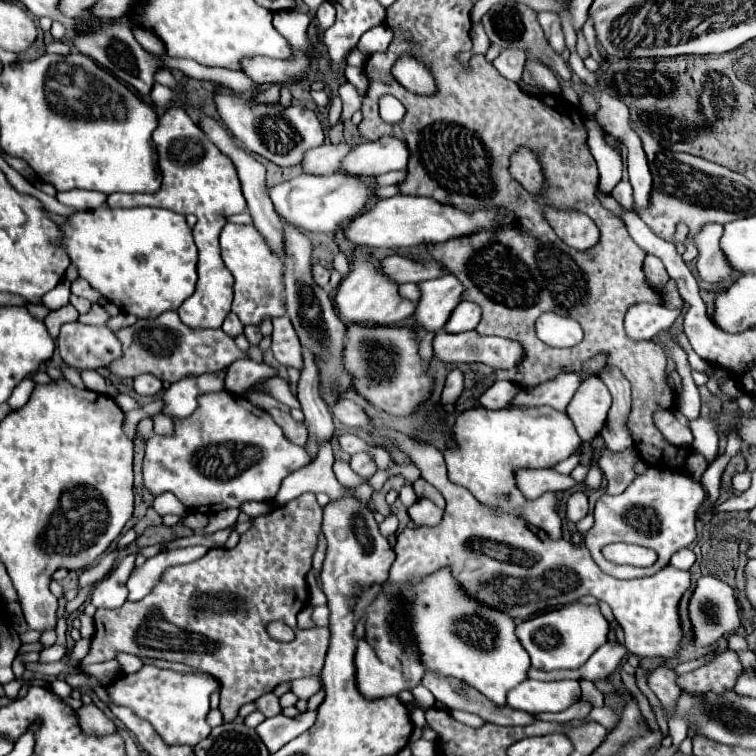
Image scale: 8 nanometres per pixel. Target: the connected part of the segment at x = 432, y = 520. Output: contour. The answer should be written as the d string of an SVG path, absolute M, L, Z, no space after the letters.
M420 498L408 508L408 516L416 526L436 526L441 522L443 513L444 511L428 498Z

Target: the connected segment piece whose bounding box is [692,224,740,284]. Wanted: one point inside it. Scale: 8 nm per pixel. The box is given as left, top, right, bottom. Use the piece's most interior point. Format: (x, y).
(713, 267)

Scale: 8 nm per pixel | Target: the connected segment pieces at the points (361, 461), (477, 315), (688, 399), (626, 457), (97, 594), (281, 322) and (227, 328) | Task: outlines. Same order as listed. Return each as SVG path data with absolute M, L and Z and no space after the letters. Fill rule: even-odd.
M360 452L360 454L354 454L350 458L350 468L360 476L360 478L370 478L378 468L374 464L374 460L366 454L366 452Z
M462 302L450 316L450 320L446 322L444 330L450 334L458 334L458 332L468 332L474 330L480 324L482 318L482 310L478 304L474 302Z
M666 330L660 332L656 338L666 346L666 350L672 354L672 358L676 360L676 366L678 366L676 370L680 374L683 387L680 393L681 404L678 410L688 420L694 419L700 414L701 399L699 389L693 380L690 368L688 368L688 356L678 344L672 342L672 338L670 338L670 334Z
M630 446L630 450L624 450L624 454L614 454L608 448L602 450L600 468L608 480L606 494L620 494L628 488L628 484L636 476L636 474L632 474L632 464L636 460L640 460L640 458L632 446Z
M130 554L120 560L120 564L100 582L94 584L92 604L96 608L120 608L128 598L126 580L134 568L136 554Z
M280 316L280 318L272 318L274 324L274 332L272 332L272 352L276 356L276 360L284 366L294 366L294 368L302 368L302 352L300 352L300 342L298 342L298 334L290 322L290 318Z
M230 312L230 314L226 316L224 324L222 324L222 330L224 330L228 336L236 338L236 336L240 336L240 334L242 334L242 330L244 330L244 324L238 320L238 316L236 316L234 312Z

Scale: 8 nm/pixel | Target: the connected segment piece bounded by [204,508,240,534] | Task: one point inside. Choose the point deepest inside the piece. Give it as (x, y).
(218, 521)

